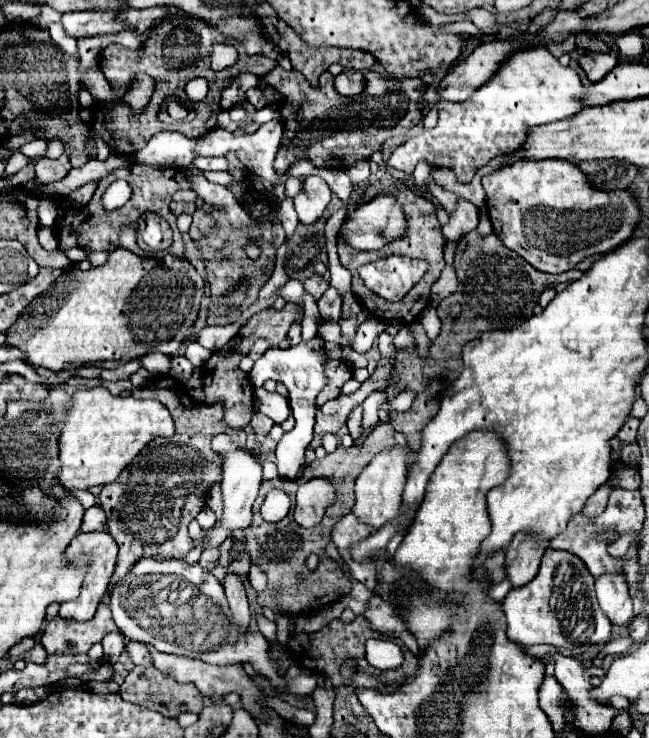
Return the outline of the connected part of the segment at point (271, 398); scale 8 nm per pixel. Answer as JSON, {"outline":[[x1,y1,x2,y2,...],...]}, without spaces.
{"outline":[[264,387,254,389,254,409,268,415,274,423,282,423,290,415,288,397,280,395,276,391,266,391]]}

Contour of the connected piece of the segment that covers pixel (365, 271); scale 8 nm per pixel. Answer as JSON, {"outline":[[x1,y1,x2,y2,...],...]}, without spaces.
{"outline":[[394,255,364,265,360,273,370,291,388,301,400,301,410,291,410,287,422,279,424,271,426,263]]}

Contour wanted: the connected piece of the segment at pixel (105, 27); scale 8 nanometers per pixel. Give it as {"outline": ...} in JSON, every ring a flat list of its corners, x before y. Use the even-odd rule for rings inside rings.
{"outline":[[80,11,80,13,64,13,60,23,70,37,82,39,82,37,96,37,104,33,124,31,126,25,118,23,116,19,118,15,110,15,108,11,106,15,102,15,102,11]]}

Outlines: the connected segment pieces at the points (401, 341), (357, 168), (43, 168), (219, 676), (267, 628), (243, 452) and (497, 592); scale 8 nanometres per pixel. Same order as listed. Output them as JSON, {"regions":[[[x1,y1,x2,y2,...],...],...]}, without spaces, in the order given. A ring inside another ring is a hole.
{"regions":[[[404,325,404,327,400,329,400,333,394,337,394,347,398,349,398,347,414,347,414,345,416,345,416,341,410,337,408,327]],[[360,161,354,167,346,169,346,173,352,179,352,183,358,185,358,183,362,183,362,181,366,181,370,177,370,163,368,161]],[[64,153,58,159,48,159,48,157,40,157,40,159,28,159,28,163,32,163,36,167,36,179,40,183,54,183,60,181,62,177,66,177,66,173,72,169,68,155]],[[146,643,146,649,152,655,152,663,158,671,162,671,166,677,172,677,176,683,194,683,202,695,228,695,228,693,238,693,242,697,242,705,246,711,252,713,252,717,260,717,262,705,258,705,258,699,262,699,262,691,256,687,256,683,244,673,242,665,210,665,200,659,188,659,180,655,166,655,156,651,150,643]],[[261,614,257,615,256,618,259,631,269,640,272,648,274,648,276,646,276,624]],[[226,435,214,437,212,449,222,455,222,465,224,465,224,473,222,473,224,509,222,509,222,517,210,529,202,529,200,539,194,541,194,545,200,545,204,551,212,549,212,547,218,547,222,541,226,541,230,537,232,531,246,529,250,525,250,521,252,521,252,505,256,501,258,487,262,483,262,467,258,463,258,459,254,457,254,451,234,447,232,441]],[[505,579,500,583,493,585,487,591,487,595,491,596,491,598,496,601,502,601,510,590,511,590,511,584,508,581,508,579]]]}

